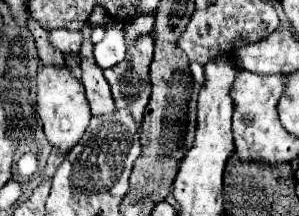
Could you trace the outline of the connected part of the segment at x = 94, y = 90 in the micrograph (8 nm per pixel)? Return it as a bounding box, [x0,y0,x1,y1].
[78,24,116,116]

